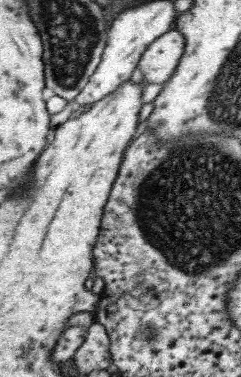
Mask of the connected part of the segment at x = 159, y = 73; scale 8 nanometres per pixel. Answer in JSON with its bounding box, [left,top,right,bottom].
[140,28,187,84]

